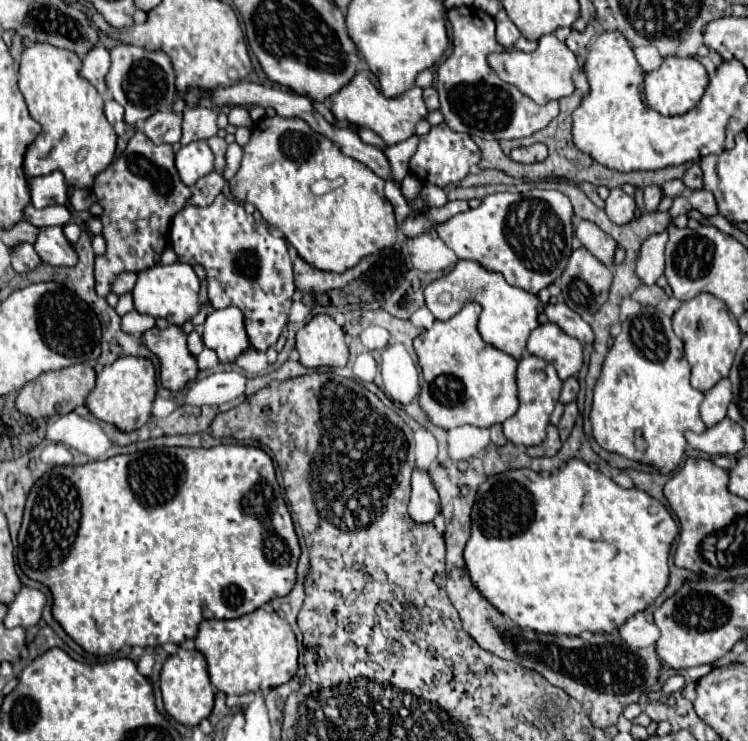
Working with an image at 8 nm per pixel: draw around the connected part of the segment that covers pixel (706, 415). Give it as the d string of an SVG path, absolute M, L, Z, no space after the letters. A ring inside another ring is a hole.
M722 378L714 388L710 388L704 394L704 402L700 404L700 416L708 428L726 418L730 400L732 400L732 386L728 378Z

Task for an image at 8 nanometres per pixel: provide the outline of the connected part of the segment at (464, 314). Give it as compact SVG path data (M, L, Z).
M468 302L456 316L446 322L436 320L430 330L414 340L424 376L420 406L436 426L446 430L464 424L490 428L492 424L508 420L518 410L518 360L482 340L478 332L480 312L480 304Z

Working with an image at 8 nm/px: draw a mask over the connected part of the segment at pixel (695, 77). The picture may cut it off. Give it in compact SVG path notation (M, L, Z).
M668 56L668 58L664 58L664 62L658 70L652 70L644 76L646 100L648 100L650 108L660 112L662 116L678 116L678 114L686 114L688 110L692 110L704 96L706 86L708 86L706 68L694 58Z

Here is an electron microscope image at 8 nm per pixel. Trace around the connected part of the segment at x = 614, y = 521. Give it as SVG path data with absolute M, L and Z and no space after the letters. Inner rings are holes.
M572 458L566 466L554 476L540 476L534 470L510 470L498 476L490 476L478 490L474 510L472 510L472 536L464 550L464 560L470 572L472 582L484 594L484 598L494 604L504 616L516 622L520 628L530 628L544 634L574 634L578 636L584 630L598 632L598 630L614 630L616 626L624 624L636 612L646 610L668 586L668 554L674 538L678 536L678 526L666 506L656 498L648 496L644 490L638 488L622 488L612 482L600 470L588 466L586 462Z

